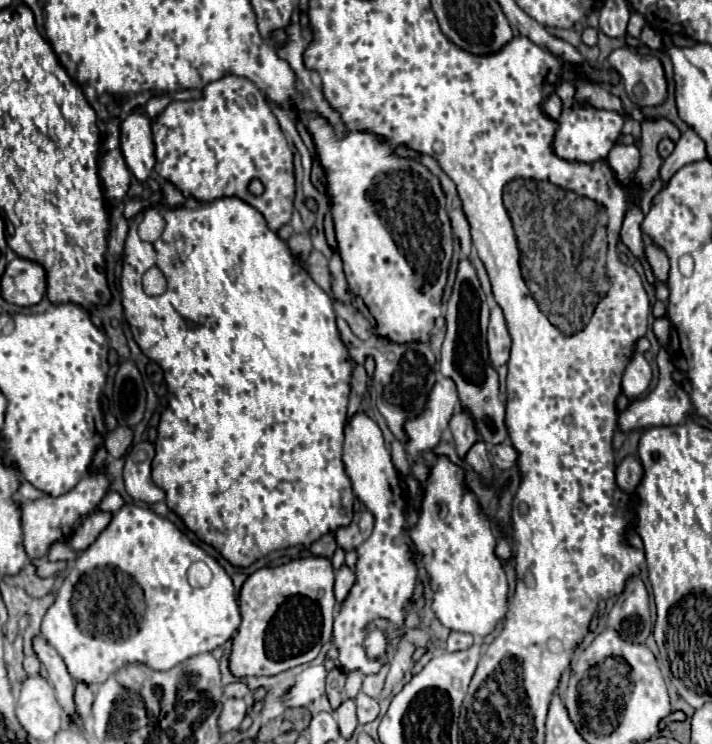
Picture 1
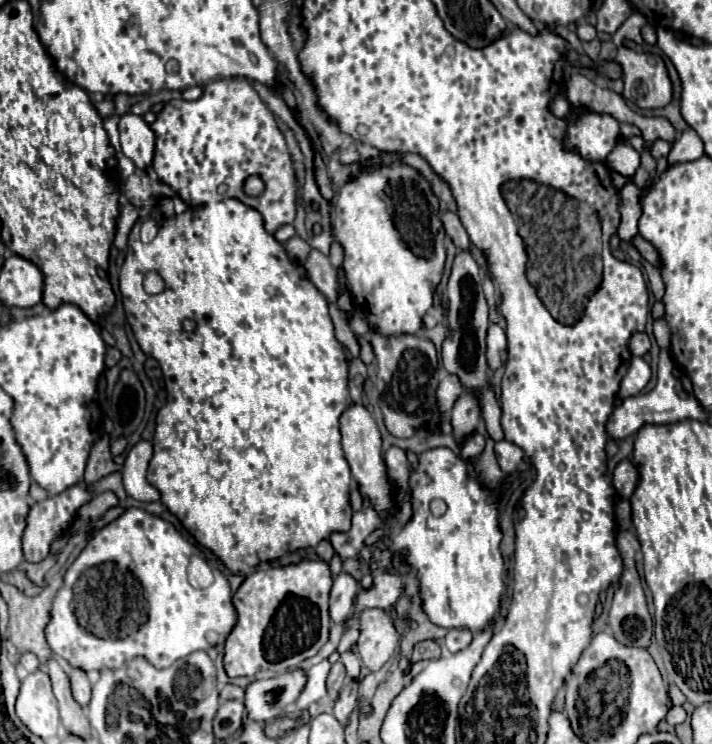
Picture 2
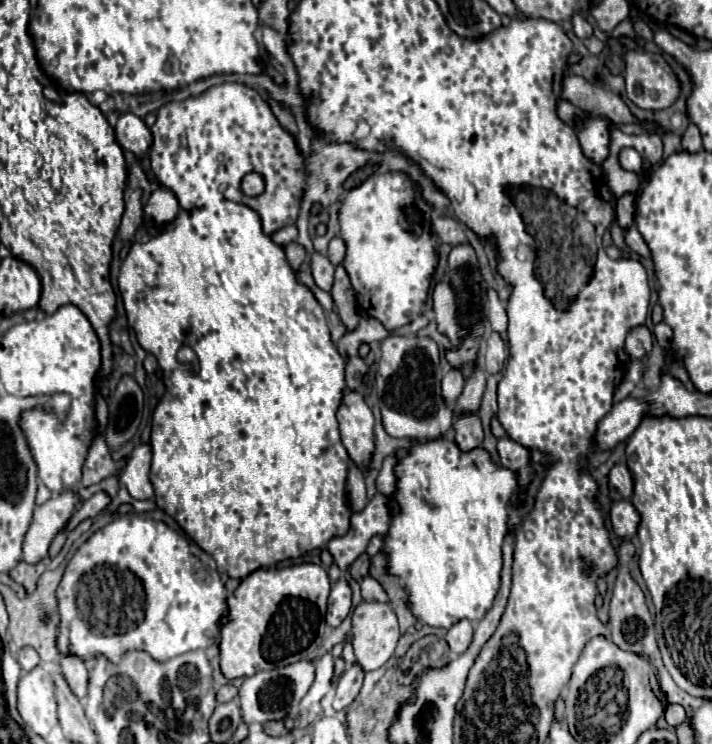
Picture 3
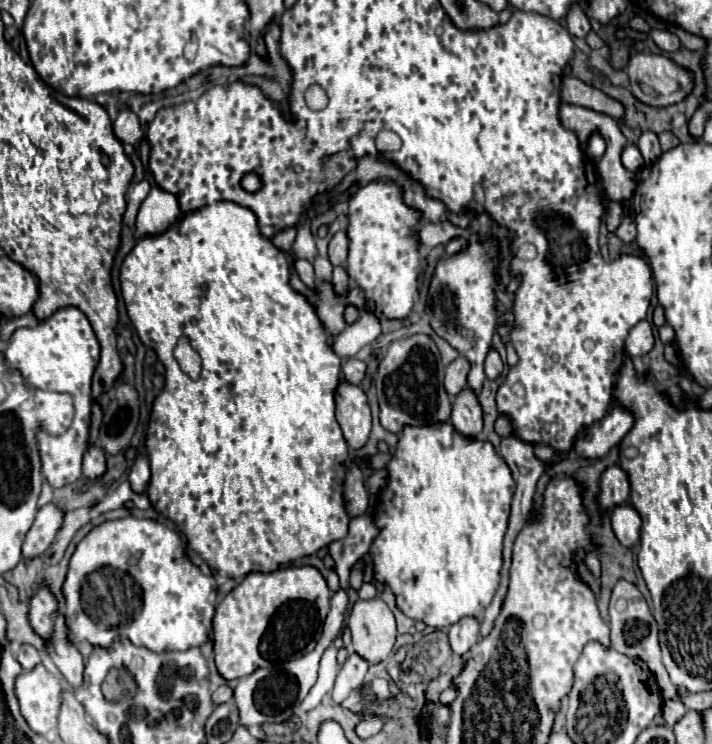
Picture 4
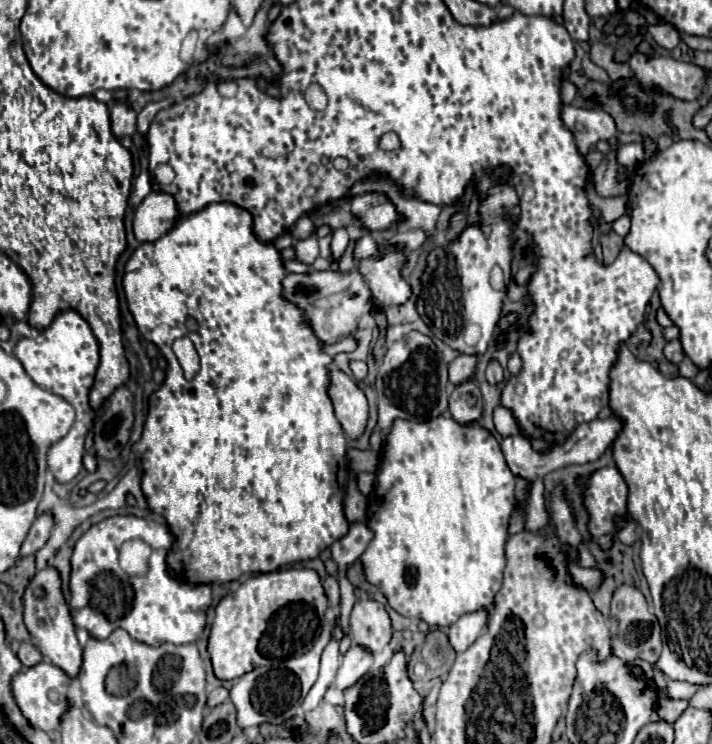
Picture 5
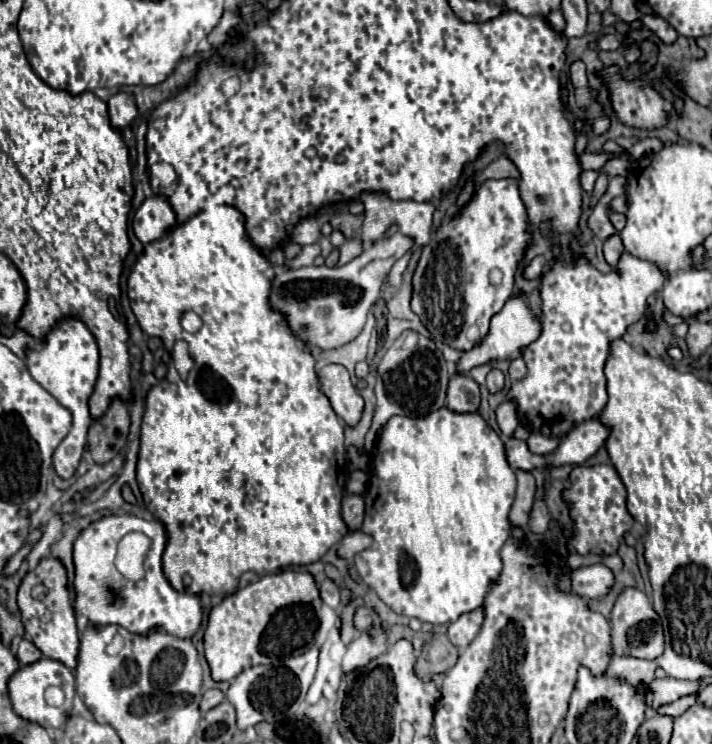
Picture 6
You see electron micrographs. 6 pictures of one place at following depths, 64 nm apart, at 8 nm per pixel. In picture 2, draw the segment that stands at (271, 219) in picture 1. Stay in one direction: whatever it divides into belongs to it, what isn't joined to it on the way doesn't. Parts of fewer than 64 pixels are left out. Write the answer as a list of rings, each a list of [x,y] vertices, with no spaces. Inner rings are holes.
[[[224,78],[214,80],[204,86],[204,92],[198,100],[170,100],[164,104],[162,112],[152,124],[156,134],[156,150],[152,168],[158,178],[168,184],[184,202],[200,206],[210,202],[218,194],[220,186],[226,186],[228,198],[238,198],[240,202],[256,208],[264,216],[264,226],[268,232],[276,232],[284,224],[292,224],[296,216],[296,174],[292,168],[292,158],[286,140],[276,124],[274,114],[268,110],[264,100],[258,96],[254,86],[246,78]],[[248,176],[260,176],[266,184],[266,190],[258,198],[248,198],[244,192],[244,180]]]

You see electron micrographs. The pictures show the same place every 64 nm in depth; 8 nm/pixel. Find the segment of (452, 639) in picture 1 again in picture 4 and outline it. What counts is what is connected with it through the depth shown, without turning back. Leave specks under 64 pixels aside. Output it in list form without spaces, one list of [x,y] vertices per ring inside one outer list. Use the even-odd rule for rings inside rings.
[[[464,618],[464,620],[456,622],[456,624],[450,626],[450,630],[448,630],[448,638],[450,638],[452,650],[454,650],[458,656],[466,654],[466,652],[478,642],[478,620]]]

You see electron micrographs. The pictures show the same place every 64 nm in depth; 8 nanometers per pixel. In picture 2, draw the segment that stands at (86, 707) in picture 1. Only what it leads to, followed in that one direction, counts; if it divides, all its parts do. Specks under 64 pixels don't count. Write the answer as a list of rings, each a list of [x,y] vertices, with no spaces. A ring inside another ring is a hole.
[[[70,670],[70,682],[72,682],[72,694],[74,694],[74,700],[86,708],[88,702],[90,702],[90,696],[92,696],[92,684],[90,684],[90,678],[86,672],[76,672],[76,670]]]

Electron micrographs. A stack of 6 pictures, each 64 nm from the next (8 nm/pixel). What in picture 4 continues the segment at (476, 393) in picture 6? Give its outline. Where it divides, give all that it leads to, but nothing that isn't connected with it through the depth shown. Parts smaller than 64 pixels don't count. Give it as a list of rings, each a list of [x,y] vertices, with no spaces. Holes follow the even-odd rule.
[[[464,388],[452,404],[452,426],[466,438],[476,438],[482,432],[482,408],[472,390]]]

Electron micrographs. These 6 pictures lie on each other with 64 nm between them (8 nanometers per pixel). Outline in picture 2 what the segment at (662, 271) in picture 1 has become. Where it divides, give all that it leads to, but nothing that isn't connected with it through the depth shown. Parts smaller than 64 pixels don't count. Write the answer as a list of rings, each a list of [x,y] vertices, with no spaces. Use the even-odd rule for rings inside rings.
[[[636,236],[634,240],[632,240],[632,244],[636,246],[636,250],[642,254],[642,258],[646,260],[646,262],[652,262],[652,266],[656,266],[658,270],[662,268],[662,260],[660,260],[660,254],[656,252],[656,248],[648,242],[648,240],[644,240],[642,236]]]

